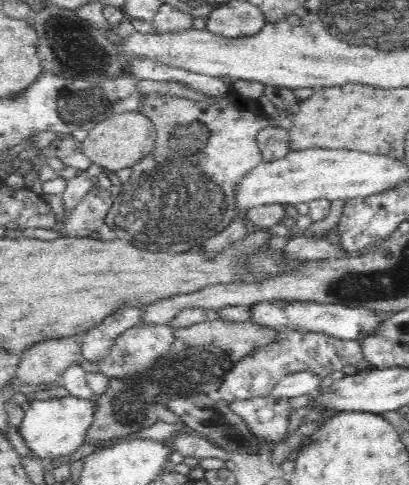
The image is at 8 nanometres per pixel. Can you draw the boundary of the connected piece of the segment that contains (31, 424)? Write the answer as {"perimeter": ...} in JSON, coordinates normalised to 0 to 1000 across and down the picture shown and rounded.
{"perimeter":[[[171,816],[147,825],[88,825],[76,831],[42,882],[76,940],[93,944],[112,961],[125,948],[183,936],[200,915],[213,913],[213,897],[227,874],[225,829]]]}

